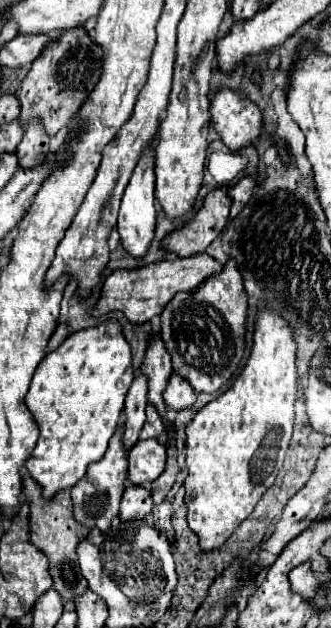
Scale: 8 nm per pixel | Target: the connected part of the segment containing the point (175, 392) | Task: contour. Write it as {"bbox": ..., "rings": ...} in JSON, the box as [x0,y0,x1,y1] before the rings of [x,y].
{"bbox":[161,258,247,410],"rings":[[[231,258],[223,264],[223,270],[215,274],[215,278],[207,278],[207,282],[199,286],[199,290],[175,294],[175,298],[165,306],[161,314],[161,338],[171,354],[173,370],[177,372],[169,376],[167,388],[163,392],[167,406],[175,410],[189,408],[193,406],[197,398],[195,390],[197,392],[217,392],[233,384],[233,380],[239,376],[245,364],[245,322],[247,322],[247,294],[243,290],[243,278],[239,270],[235,270],[235,262],[231,262]]]}

